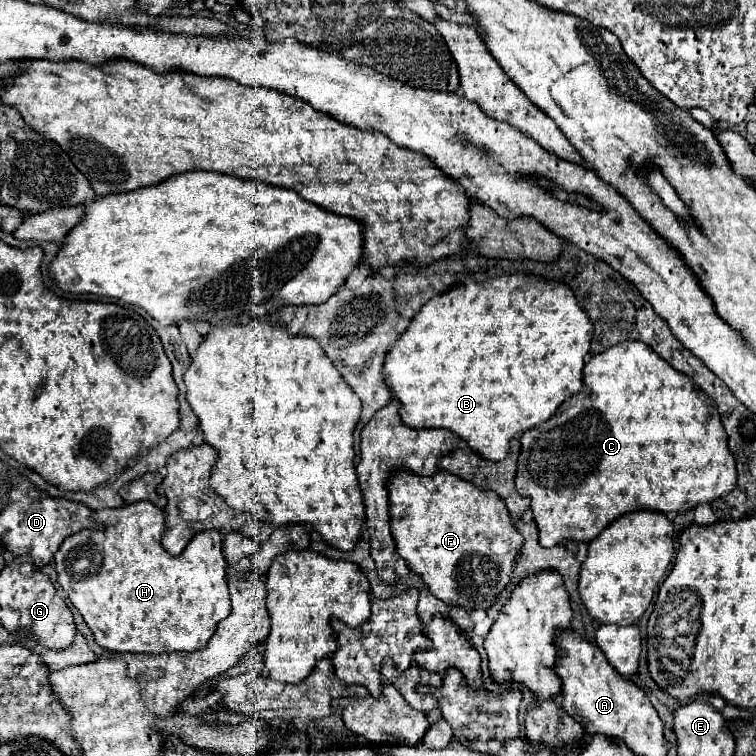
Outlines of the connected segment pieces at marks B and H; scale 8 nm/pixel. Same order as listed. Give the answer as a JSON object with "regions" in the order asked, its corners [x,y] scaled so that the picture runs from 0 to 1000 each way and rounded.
{"regions":[[[[673,364],[673,366],[655,366],[649,372],[642,374],[631,374],[631,372],[620,372],[612,377],[604,377],[578,393],[573,393],[570,398],[565,398],[565,403],[544,422],[541,433],[536,435],[536,440],[528,446],[528,451],[520,456],[520,462],[515,462],[515,467],[509,470],[509,480],[507,480],[507,496],[509,496],[509,509],[522,520],[522,528],[530,533],[528,536],[528,549],[533,562],[538,565],[549,565],[549,567],[594,567],[599,573],[604,573],[612,583],[618,583],[618,589],[636,602],[639,607],[647,610],[665,610],[673,599],[673,583],[679,578],[692,575],[697,567],[724,557],[737,538],[753,528],[755,522],[766,520],[771,515],[771,480],[774,480],[774,470],[779,467],[779,454],[782,454],[782,443],[784,443],[784,430],[776,419],[776,414],[763,403],[758,385],[737,372],[721,372],[708,366],[705,372],[700,369],[700,364]]],[[[184,663],[160,673],[128,676],[136,705],[110,700],[89,710],[73,731],[75,771],[89,784],[89,792],[110,813],[110,821],[123,835],[126,848],[147,864],[231,864],[269,858],[287,824],[306,811],[306,795],[298,766],[298,737],[292,729],[292,708],[282,702],[261,705],[237,737],[224,734],[213,724],[213,705],[218,700],[218,679],[197,663]]]]}

